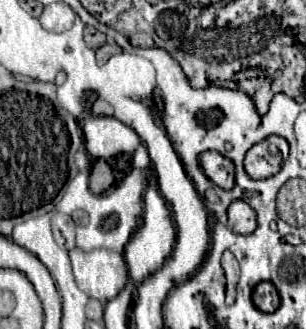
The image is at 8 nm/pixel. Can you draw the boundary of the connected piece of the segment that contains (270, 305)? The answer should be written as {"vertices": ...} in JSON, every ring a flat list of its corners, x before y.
{"vertices":[[259,282,253,290,253,304,263,312,275,312,279,308,279,294,271,282]]}

